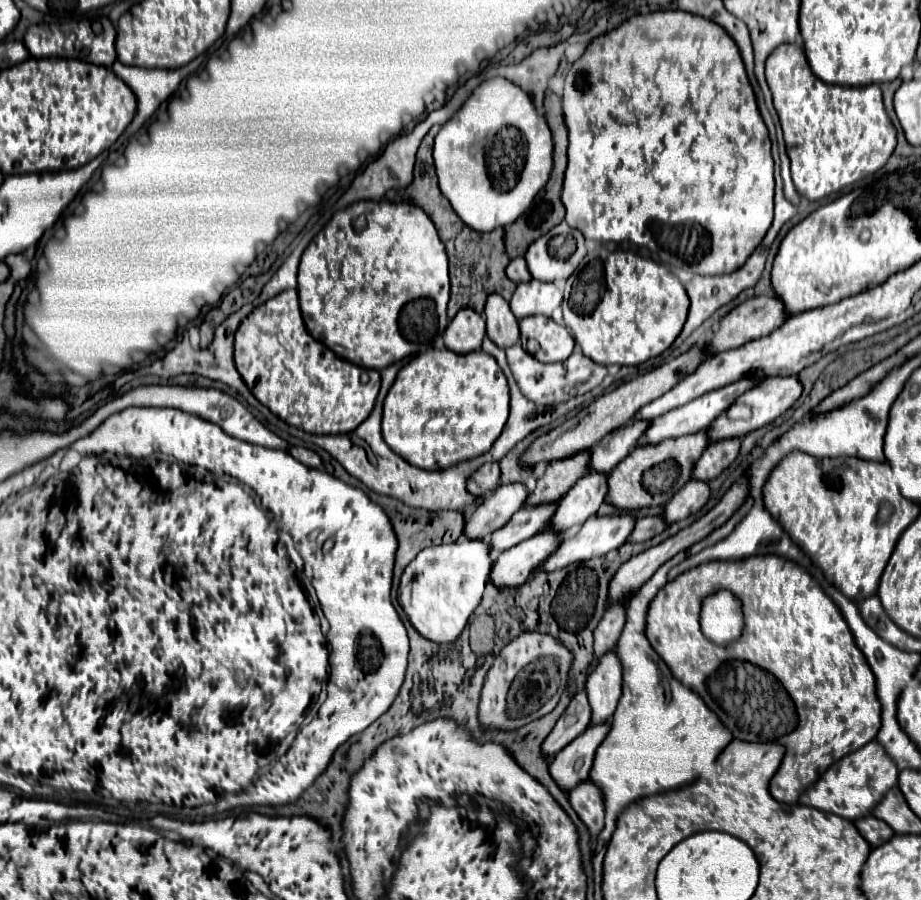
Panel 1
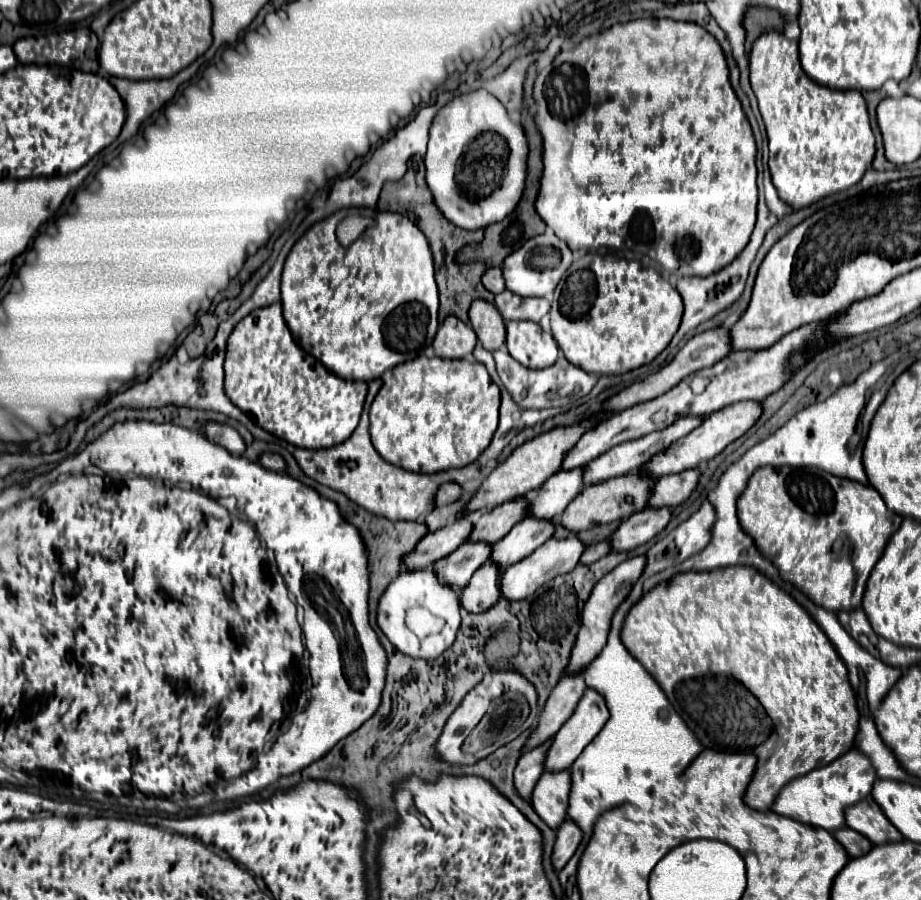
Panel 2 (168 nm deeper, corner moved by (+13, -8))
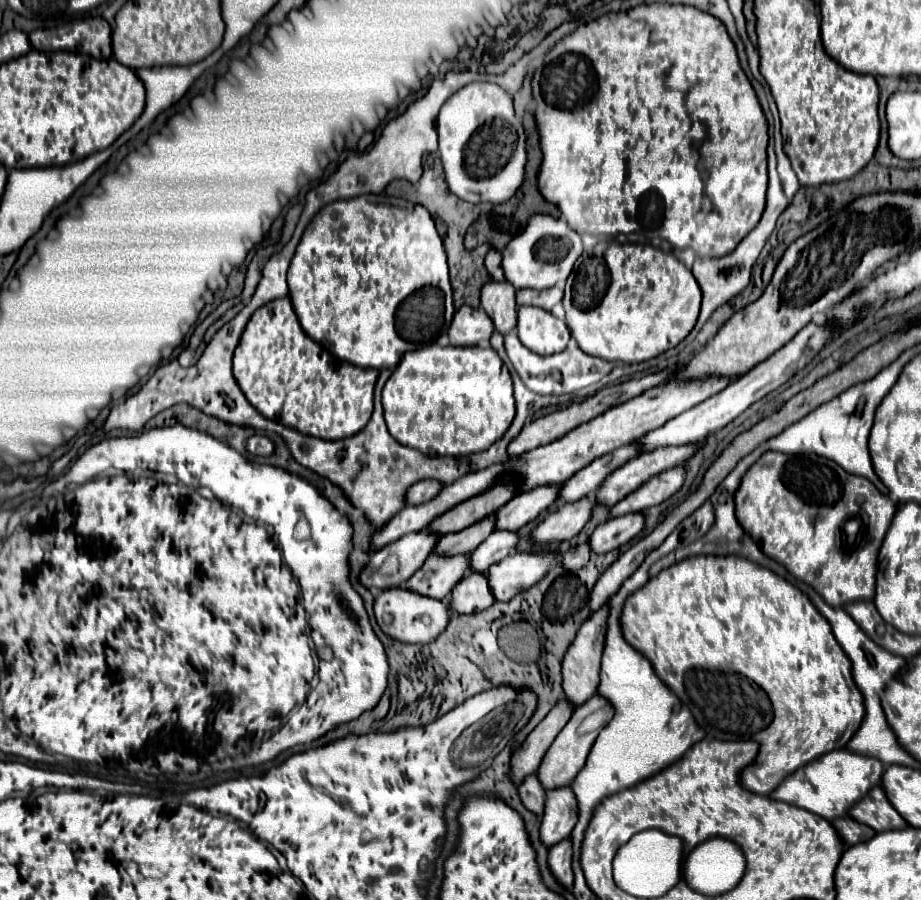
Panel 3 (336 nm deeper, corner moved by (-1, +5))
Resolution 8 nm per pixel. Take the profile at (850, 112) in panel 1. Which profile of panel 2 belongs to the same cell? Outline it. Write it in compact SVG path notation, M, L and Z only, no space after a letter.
M781 33L761 35L753 45L749 61L751 87L769 137L769 169L779 197L793 209L803 209L859 183L875 157L875 137L863 95L859 91L833 91L811 81L799 65L797 41L785 39Z

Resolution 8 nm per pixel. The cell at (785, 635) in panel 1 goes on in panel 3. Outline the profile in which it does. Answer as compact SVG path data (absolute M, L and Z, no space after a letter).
M691 556L681 560L679 564L673 564L671 568L665 568L659 572L655 578L651 578L643 588L635 590L623 606L621 612L621 634L623 638L639 650L653 666L655 674L667 684L667 688L691 710L693 718L697 724L703 728L703 732L709 738L719 738L719 740L755 740L759 744L759 754L755 760L741 770L741 786L749 788L755 794L771 794L785 776L801 768L803 764L819 758L821 754L827 754L831 750L843 748L851 736L857 732L863 716L865 716L865 706L863 706L863 696L859 688L853 682L851 676L851 662L843 648L837 644L829 622L817 612L817 608L809 602L809 598L799 592L793 584L783 580L781 576L775 576L767 568L761 568L759 564L753 564L747 558L739 556Z

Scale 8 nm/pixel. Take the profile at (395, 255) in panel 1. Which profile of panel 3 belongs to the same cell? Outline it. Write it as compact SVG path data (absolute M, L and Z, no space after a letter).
M365 196L359 198L349 198L349 200L337 200L327 204L323 210L319 210L315 214L315 218L309 222L309 226L305 228L301 242L295 250L295 256L291 260L289 272L287 272L287 282L289 282L289 298L293 302L295 314L299 316L299 324L303 326L303 330L317 342L323 344L323 348L327 348L329 352L337 354L339 358L361 366L361 368L397 368L401 356L409 350L419 350L423 346L429 346L433 342L437 342L441 336L447 334L447 328L451 324L453 318L453 294L451 294L451 284L449 284L449 270L447 270L447 256L443 250L443 240L437 234L435 222L431 218L431 214L419 206L419 204L405 204L405 206L393 206L393 204L373 204L369 202Z

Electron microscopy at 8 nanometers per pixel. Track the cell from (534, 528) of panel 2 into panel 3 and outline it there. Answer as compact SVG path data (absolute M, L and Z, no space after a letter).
M493 532L475 552L471 552L471 572L485 574L489 566L503 560L515 546L517 534L515 532Z

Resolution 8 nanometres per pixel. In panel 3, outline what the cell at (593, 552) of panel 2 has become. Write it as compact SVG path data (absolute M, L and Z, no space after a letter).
M579 544L575 548L569 548L565 552L565 556L561 558L561 566L565 570L573 570L573 572L583 568L587 562L589 562L589 548L587 548L587 544Z

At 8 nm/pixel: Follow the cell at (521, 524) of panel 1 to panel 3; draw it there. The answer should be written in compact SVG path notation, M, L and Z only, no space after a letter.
M469 554L463 556L431 556L425 564L405 582L405 588L411 592L423 592L437 600L447 600L453 586L469 572Z

